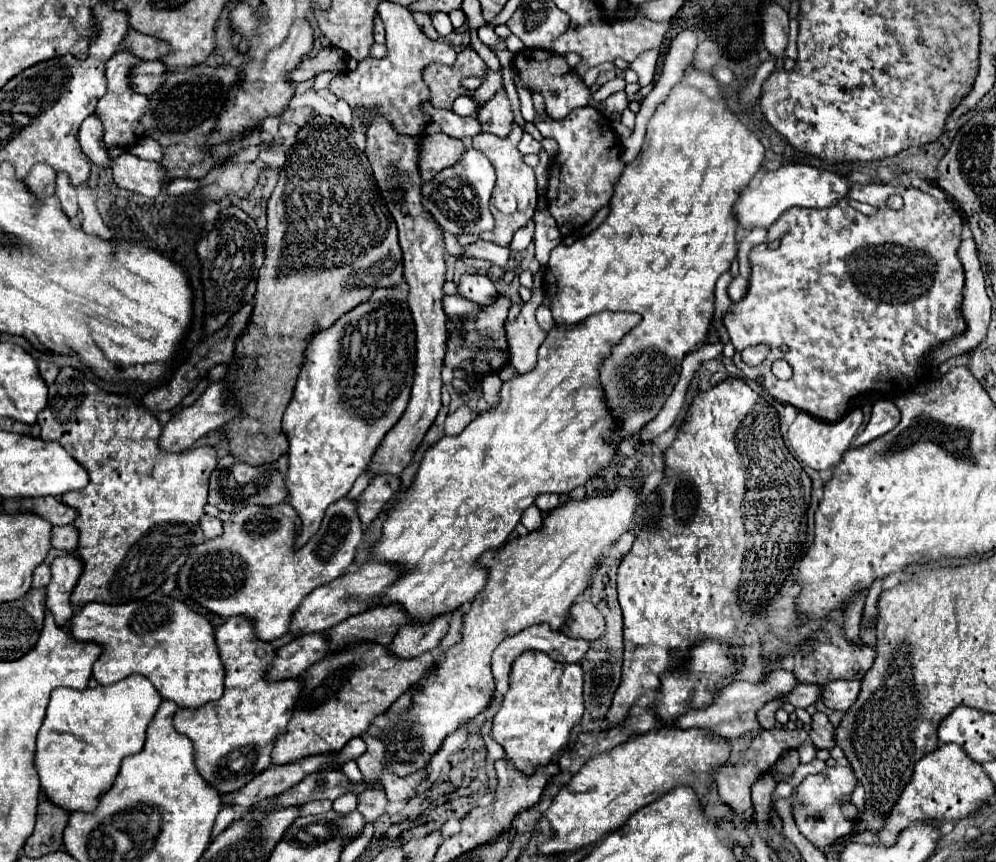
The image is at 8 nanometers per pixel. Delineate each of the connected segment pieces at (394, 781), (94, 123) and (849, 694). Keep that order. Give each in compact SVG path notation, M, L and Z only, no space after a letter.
M383 767L383 791L387 793L389 801L401 801L407 797L415 797L417 795L417 787L423 783L425 779L425 771L417 771L415 775L409 777L395 777L391 773L391 769Z
M93 113L89 115L81 129L79 129L79 143L81 143L81 149L83 153L87 155L87 159L97 165L97 167L109 167L111 165L111 159L107 155L107 147L101 139L101 123L99 123L99 117Z
M833 681L829 685L823 685L821 699L829 709L847 711L857 701L859 689L861 681Z

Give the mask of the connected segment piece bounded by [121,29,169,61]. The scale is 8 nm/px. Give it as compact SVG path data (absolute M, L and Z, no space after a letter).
M133 29L125 35L125 39L121 41L121 47L129 47L129 51L133 51L143 61L147 61L147 59L161 59L169 51L167 43L161 43L155 37L137 33Z

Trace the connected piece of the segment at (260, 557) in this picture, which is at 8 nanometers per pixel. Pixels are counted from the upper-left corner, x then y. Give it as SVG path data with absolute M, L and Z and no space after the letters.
M341 499L327 509L327 517L323 519L321 529L299 551L295 551L293 547L297 531L299 531L299 517L295 509L287 503L273 507L259 507L259 505L243 507L239 513L237 511L231 513L229 521L223 523L223 535L201 543L189 553L189 559L177 573L177 589L187 599L197 601L201 607L205 607L207 611L219 617L227 619L243 615L245 619L251 619L255 623L255 635L261 641L273 641L277 637L283 637L289 629L291 615L297 609L297 605L303 601L303 597L307 597L313 589L337 579L353 563L355 551L363 539L363 527L357 517L355 503L349 499Z

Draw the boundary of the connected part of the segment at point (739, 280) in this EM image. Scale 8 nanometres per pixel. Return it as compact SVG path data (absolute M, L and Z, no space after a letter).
M737 275L733 281L731 281L731 285L727 287L727 295L729 295L729 299L735 303L735 301L739 301L743 295L745 295L745 291L747 291L747 279L743 279L741 275Z

